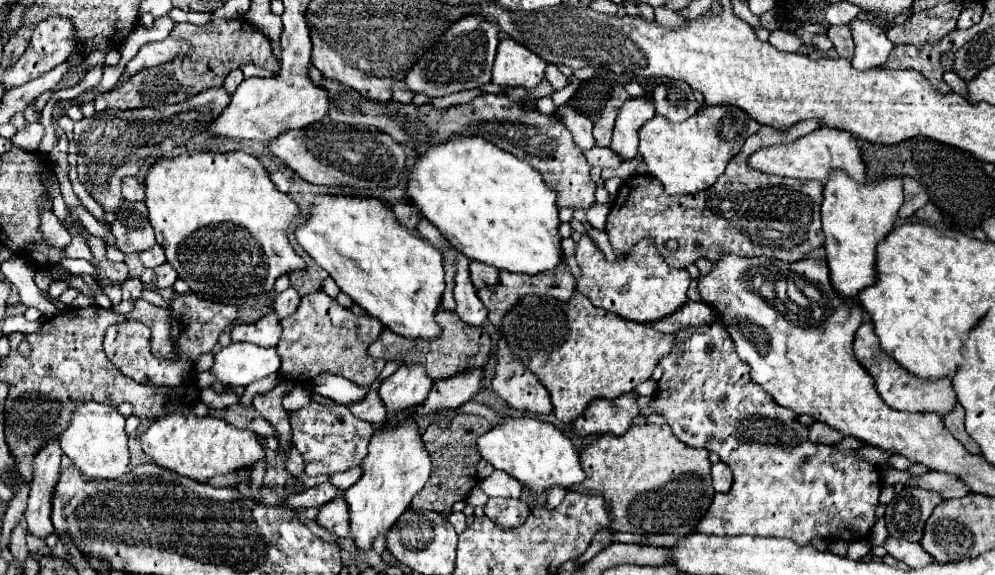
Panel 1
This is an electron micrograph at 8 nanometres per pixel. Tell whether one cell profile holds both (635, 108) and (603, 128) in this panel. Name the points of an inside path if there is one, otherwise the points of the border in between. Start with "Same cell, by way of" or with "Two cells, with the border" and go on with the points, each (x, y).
Two cells, with the border (609, 148), (609, 146), (611, 145), (611, 140), (613, 137), (613, 128), (618, 113), (620, 112), (622, 105), (625, 103), (625, 100), (631, 98)

